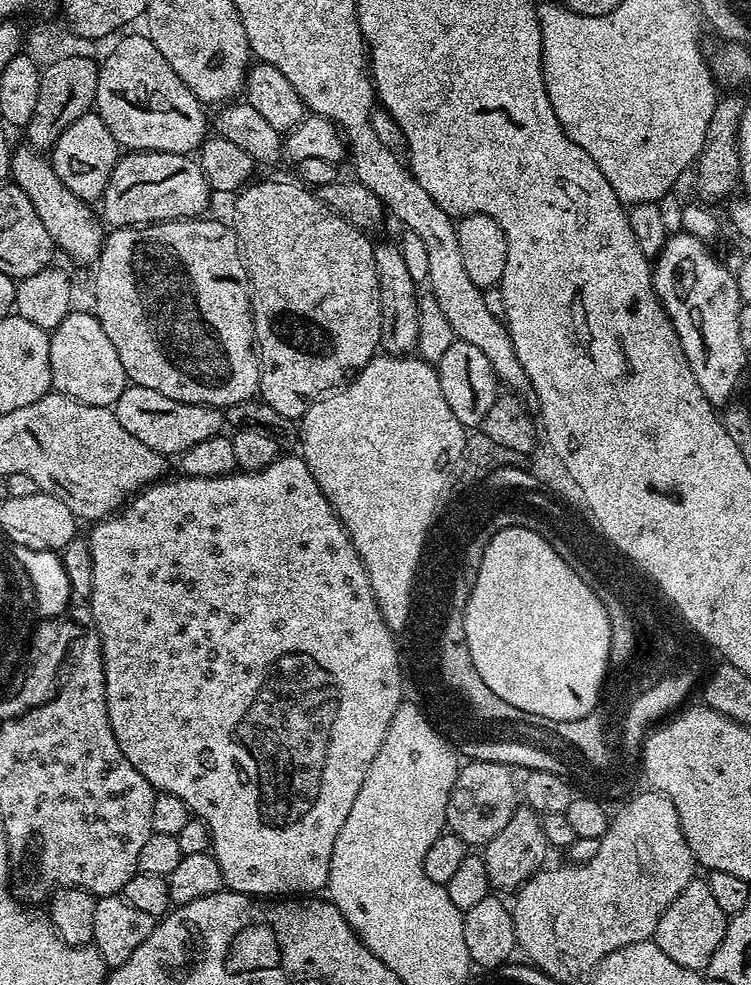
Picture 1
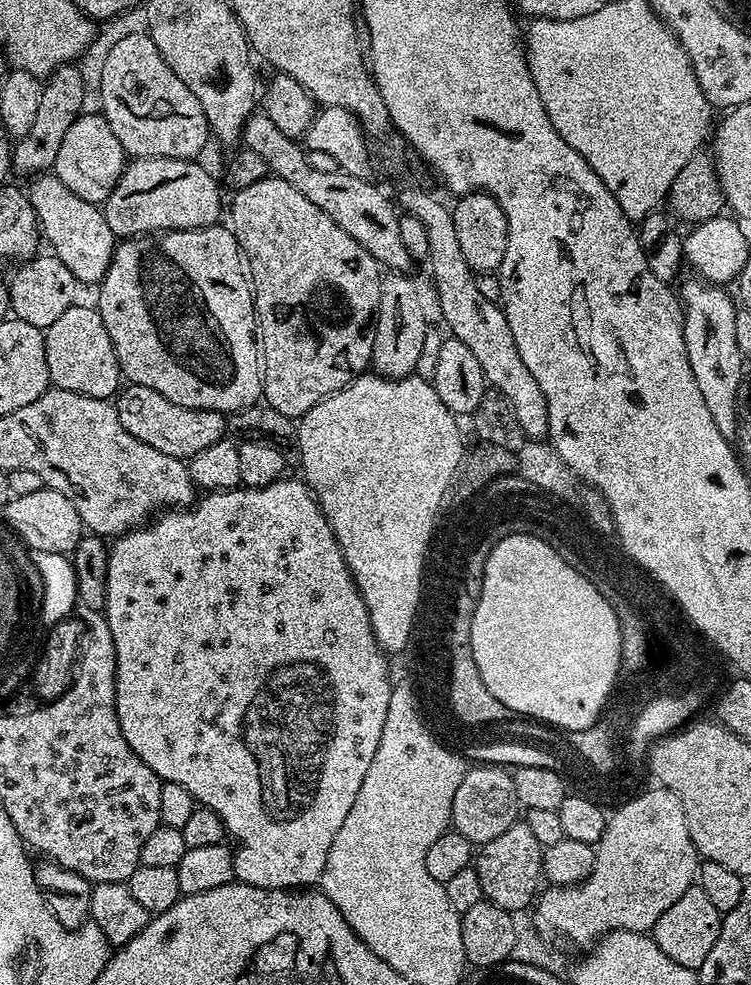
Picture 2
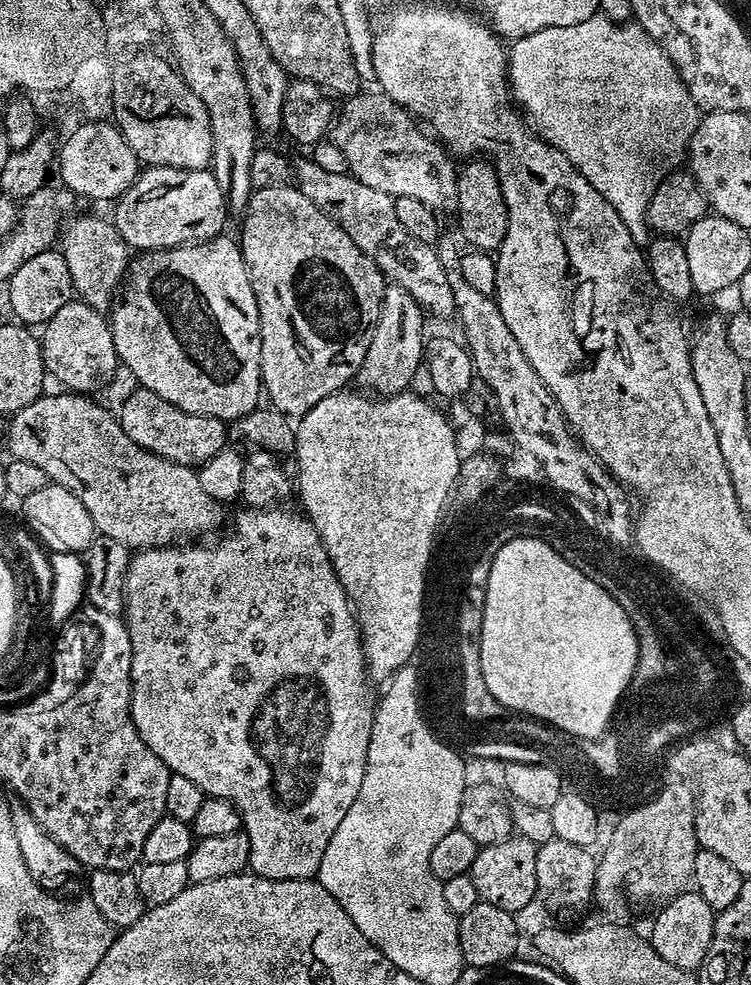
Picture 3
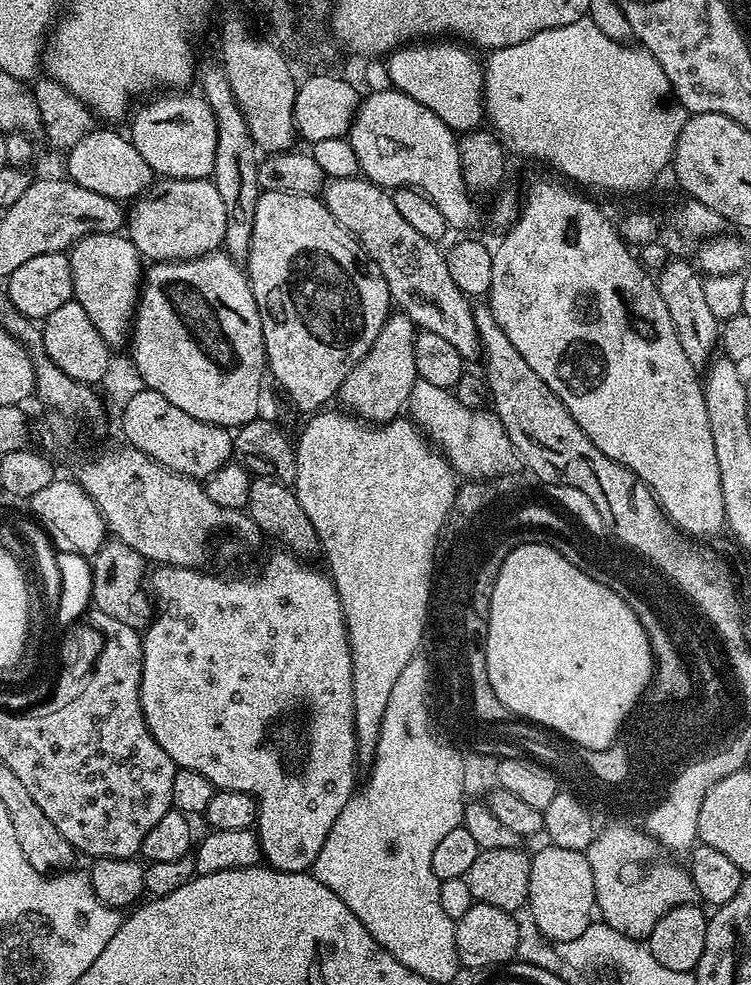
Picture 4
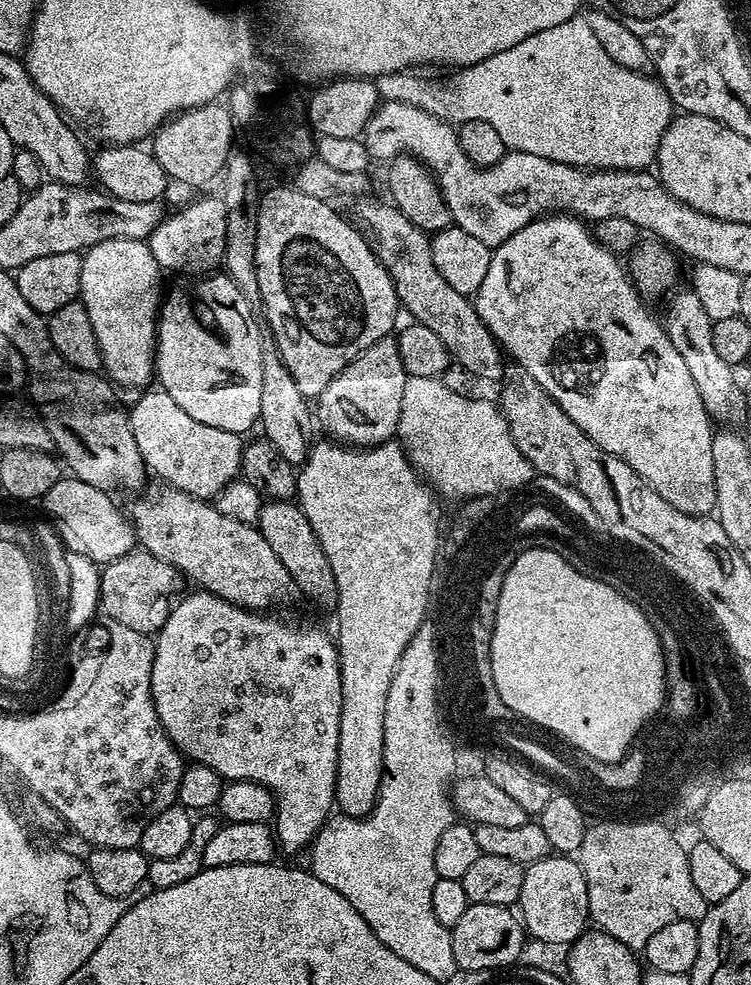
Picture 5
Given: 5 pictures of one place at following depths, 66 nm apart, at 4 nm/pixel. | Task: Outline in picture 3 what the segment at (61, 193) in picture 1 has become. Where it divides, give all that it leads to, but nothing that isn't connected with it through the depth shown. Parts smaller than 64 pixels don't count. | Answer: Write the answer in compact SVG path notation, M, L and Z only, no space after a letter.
M73 215L63 225L58 237L58 248L64 253L66 266L70 266L73 293L94 310L107 313L126 279L130 249L111 219L80 215Z

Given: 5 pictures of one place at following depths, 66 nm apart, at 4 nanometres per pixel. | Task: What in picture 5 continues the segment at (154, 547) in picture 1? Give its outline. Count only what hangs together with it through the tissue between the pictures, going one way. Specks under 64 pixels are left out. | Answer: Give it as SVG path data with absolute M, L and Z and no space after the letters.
M192 590L189 596L181 595L179 599L172 605L172 611L169 612L166 622L160 627L160 631L155 633L154 643L156 646L156 657L154 658L154 666L152 667L152 701L156 707L158 718L162 722L162 726L166 730L168 737L172 739L173 744L180 749L181 753L189 761L205 764L210 766L225 781L230 780L249 780L250 782L258 782L262 786L271 788L274 796L274 831L276 833L276 842L281 853L284 852L300 852L309 847L316 838L316 832L328 819L333 811L336 802L336 775L338 774L338 726L340 725L340 715L342 714L342 678L340 677L340 654L336 651L336 642L331 635L328 636L320 628L315 628L312 624L283 624L280 620L275 620L275 615L265 614L264 612L254 612L247 608L239 608L236 604L231 604L228 600L216 596L213 592L205 592L203 590Z

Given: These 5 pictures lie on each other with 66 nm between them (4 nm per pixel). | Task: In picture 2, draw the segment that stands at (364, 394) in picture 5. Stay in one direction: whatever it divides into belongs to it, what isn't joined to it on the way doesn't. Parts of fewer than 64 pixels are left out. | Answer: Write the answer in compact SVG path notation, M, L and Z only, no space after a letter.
M389 271L380 282L380 306L374 317L371 367L379 375L400 380L415 373L422 344L430 331L420 288L403 271Z

